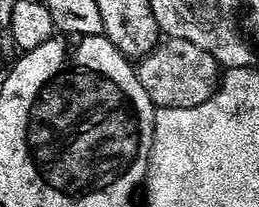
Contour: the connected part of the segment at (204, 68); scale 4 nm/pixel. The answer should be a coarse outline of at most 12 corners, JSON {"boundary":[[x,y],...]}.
{"boundary":[[165,37],[136,74],[153,107],[210,100],[222,68],[206,48]]}

